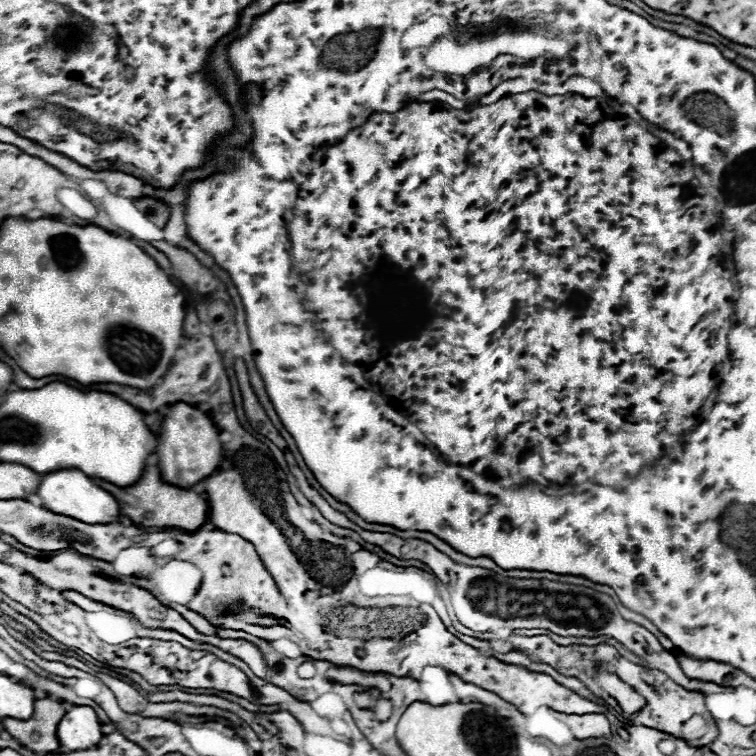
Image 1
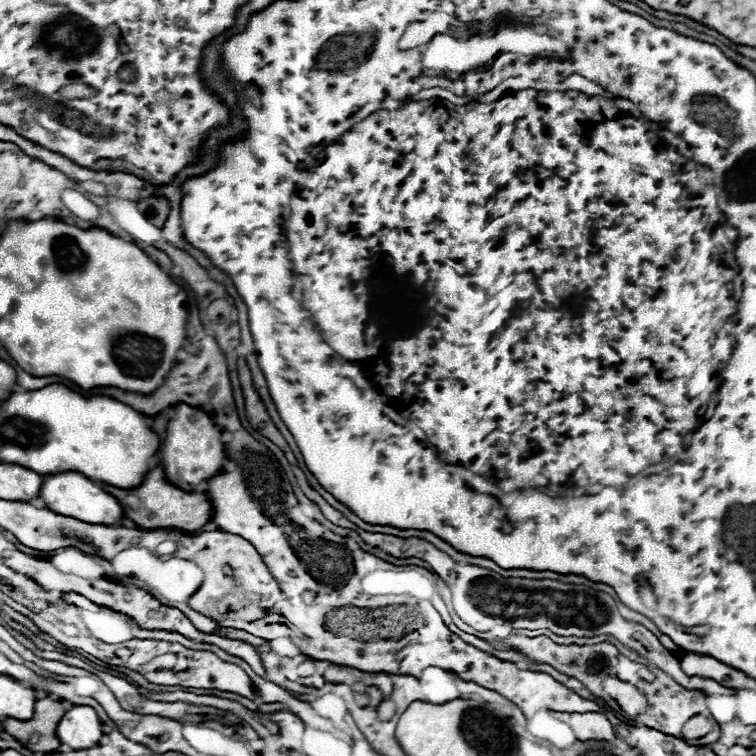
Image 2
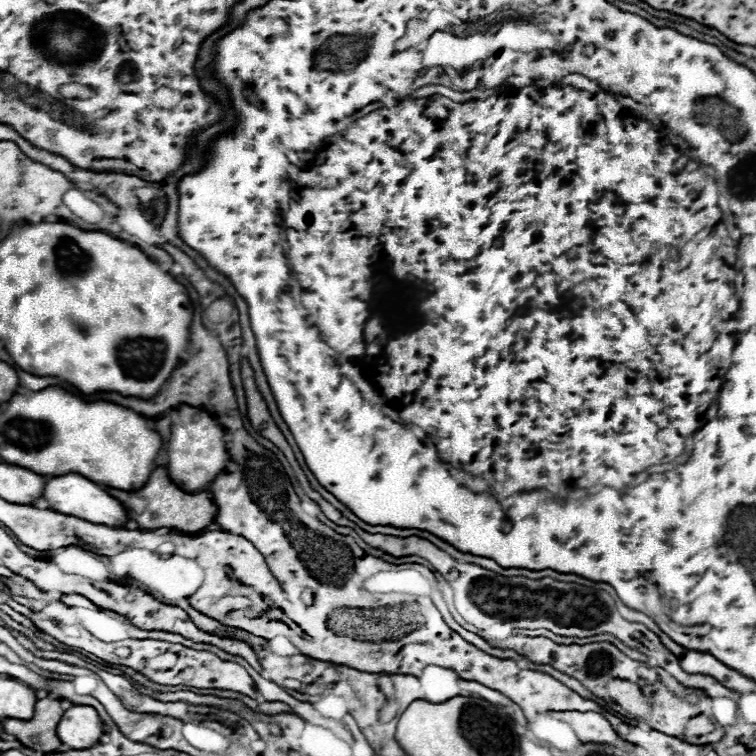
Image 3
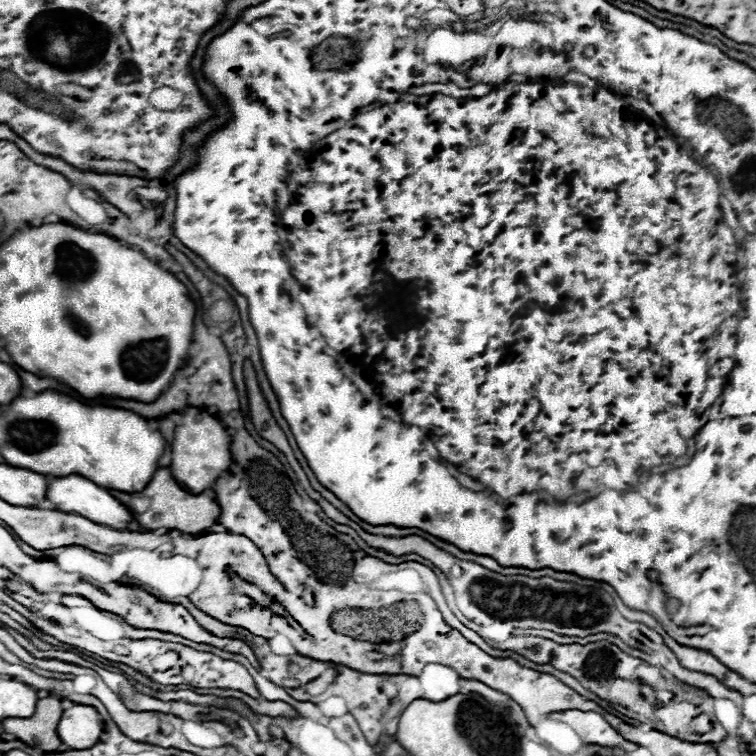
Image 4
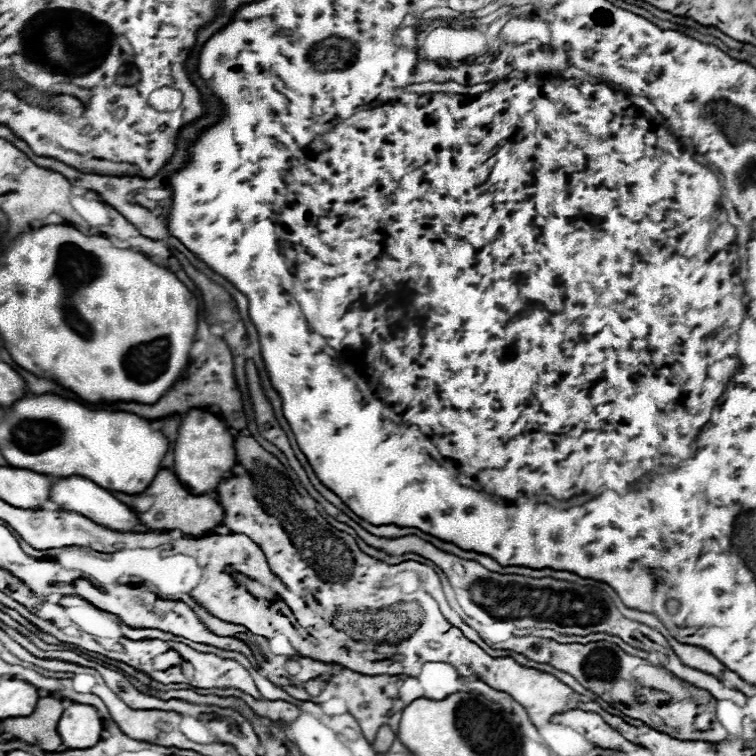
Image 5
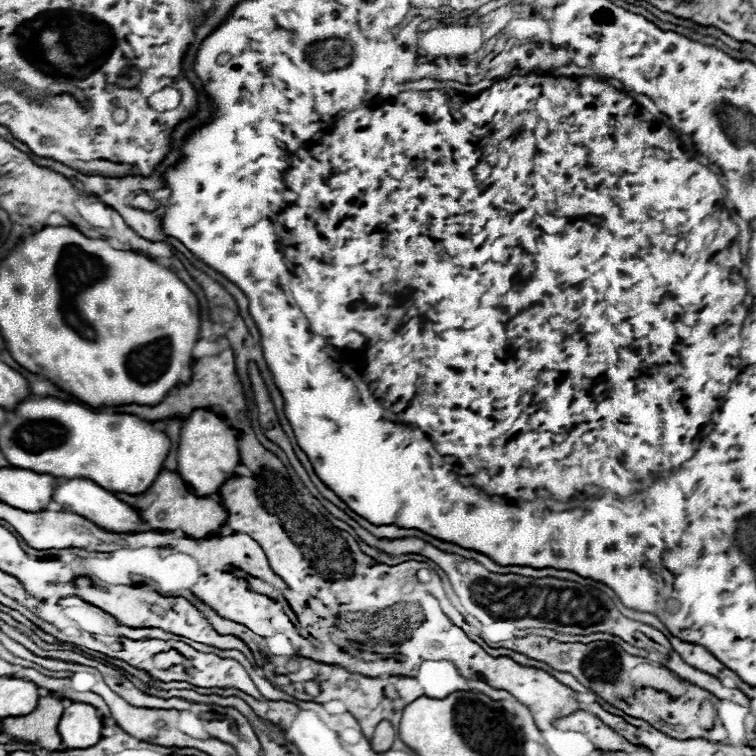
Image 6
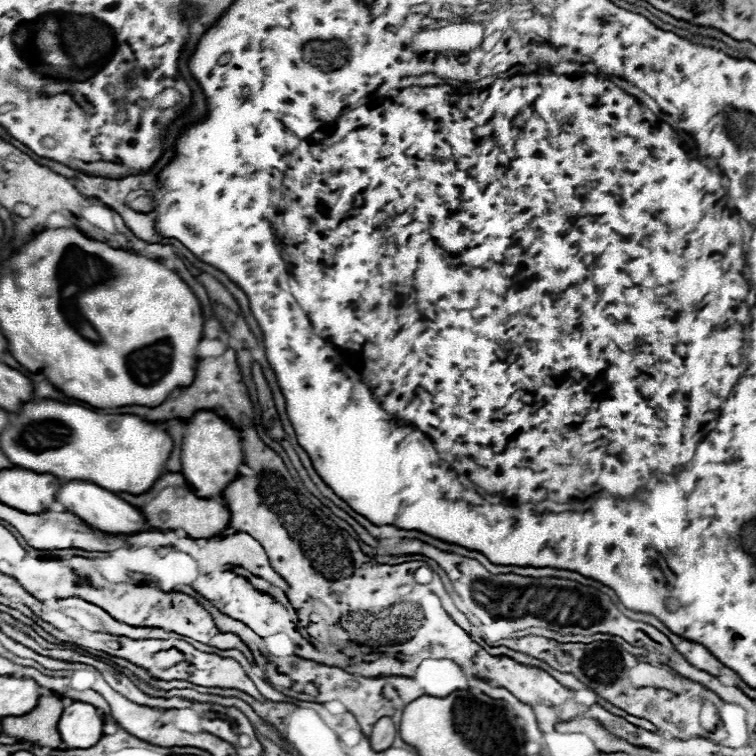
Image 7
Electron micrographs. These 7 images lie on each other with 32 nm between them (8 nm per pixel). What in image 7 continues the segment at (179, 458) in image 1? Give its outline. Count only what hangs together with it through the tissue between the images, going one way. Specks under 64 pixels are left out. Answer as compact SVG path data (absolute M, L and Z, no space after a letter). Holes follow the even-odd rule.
M200 410L194 418L186 422L186 434L182 442L182 474L192 486L194 494L200 498L212 498L222 496L224 488L238 476L232 476L238 472L238 466L244 464L244 450L242 450L242 438L238 432L224 422L220 416L208 410Z

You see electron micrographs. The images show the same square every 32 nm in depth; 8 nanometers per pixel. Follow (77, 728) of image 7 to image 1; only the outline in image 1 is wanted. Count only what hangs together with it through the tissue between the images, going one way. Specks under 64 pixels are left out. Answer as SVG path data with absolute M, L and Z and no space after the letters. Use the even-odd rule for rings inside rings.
M74 706L58 724L58 740L68 750L86 750L100 742L100 720L90 706Z

